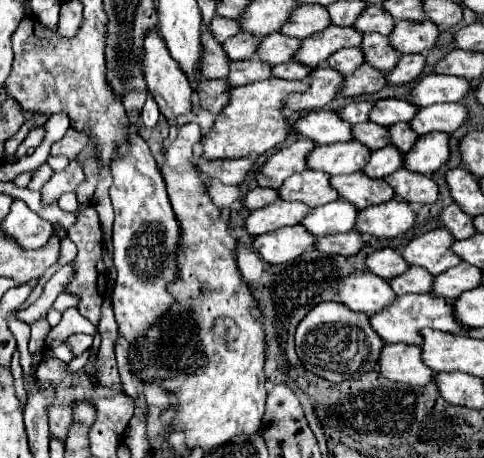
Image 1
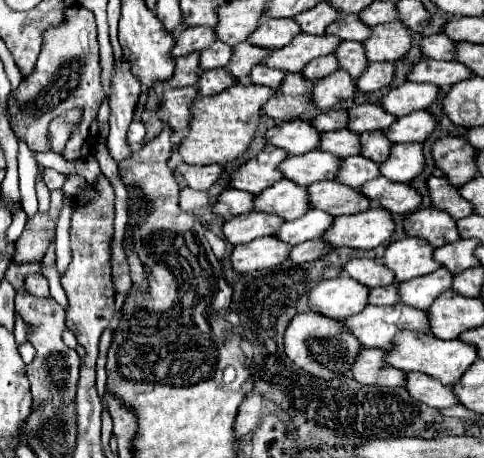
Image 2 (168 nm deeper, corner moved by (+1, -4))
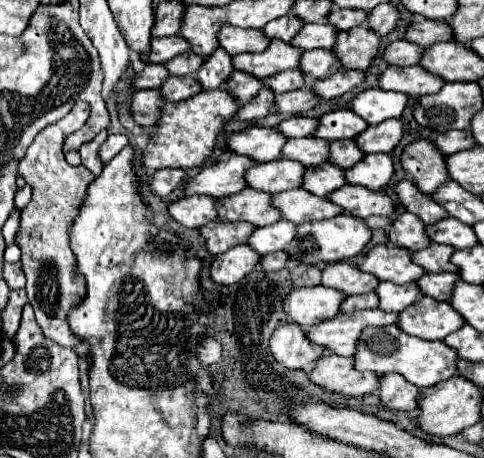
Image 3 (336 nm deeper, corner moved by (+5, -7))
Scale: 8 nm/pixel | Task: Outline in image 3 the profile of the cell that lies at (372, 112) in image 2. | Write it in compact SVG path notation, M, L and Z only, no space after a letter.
M338 109L338 111L322 115L322 125L318 127L318 137L328 139L328 141L350 139L350 137L360 135L366 127L368 127L368 123L354 111Z

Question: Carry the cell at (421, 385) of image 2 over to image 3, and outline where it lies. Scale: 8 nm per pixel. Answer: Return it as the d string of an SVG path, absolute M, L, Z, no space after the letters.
M382 375L380 399L390 409L414 413L414 411L418 411L420 389L414 387L412 383L406 383L406 379L402 379L402 375Z

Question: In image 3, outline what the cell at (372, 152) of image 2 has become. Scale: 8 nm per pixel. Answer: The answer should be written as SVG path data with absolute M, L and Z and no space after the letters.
M340 139L330 143L330 163L338 163L342 169L350 169L360 163L366 153L358 147L356 139Z

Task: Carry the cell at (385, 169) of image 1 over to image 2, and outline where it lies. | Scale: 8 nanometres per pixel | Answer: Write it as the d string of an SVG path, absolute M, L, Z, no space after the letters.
M348 156L348 158L342 158L336 180L346 184L346 186L360 188L364 182L374 180L378 176L380 176L378 164L374 164L372 160L362 158L362 156Z

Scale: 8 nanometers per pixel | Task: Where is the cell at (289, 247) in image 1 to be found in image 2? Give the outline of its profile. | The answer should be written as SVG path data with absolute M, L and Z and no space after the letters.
M266 236L266 238L252 240L248 244L236 246L230 254L230 264L234 272L248 274L248 272L278 266L288 258L288 252L290 252L288 244L282 244L274 236Z

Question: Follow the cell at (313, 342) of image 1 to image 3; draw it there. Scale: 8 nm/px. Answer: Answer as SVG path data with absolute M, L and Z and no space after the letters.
M284 323L270 337L270 351L284 367L308 371L328 349L314 345L298 323Z

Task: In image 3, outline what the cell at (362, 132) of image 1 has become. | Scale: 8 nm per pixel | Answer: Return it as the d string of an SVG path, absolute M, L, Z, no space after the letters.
M304 137L304 139L288 139L286 141L286 159L294 159L306 165L326 163L330 157L330 143L320 137Z

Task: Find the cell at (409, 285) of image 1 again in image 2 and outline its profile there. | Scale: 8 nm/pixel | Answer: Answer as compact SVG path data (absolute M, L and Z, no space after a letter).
M394 282L390 286L370 290L370 304L374 304L374 306L392 306L392 304L396 304L398 302L396 286L398 286L398 282Z

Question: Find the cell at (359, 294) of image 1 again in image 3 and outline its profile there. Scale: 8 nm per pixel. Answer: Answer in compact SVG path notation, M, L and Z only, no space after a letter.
M316 285L316 287L298 287L286 297L286 313L288 317L302 325L304 329L334 319L340 313L342 301L346 295L342 291Z

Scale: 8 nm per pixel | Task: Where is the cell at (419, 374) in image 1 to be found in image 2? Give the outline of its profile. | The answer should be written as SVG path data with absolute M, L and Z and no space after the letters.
M362 350L358 352L358 360L350 368L352 378L358 384L366 386L402 386L406 374L398 372L398 368L390 368L382 362L386 350Z

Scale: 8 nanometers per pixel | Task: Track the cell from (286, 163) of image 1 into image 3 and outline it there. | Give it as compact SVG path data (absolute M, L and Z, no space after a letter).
M232 153L228 159L204 167L194 179L186 183L186 195L212 195L224 199L240 193L246 185L246 171L256 165L254 159L246 155Z

